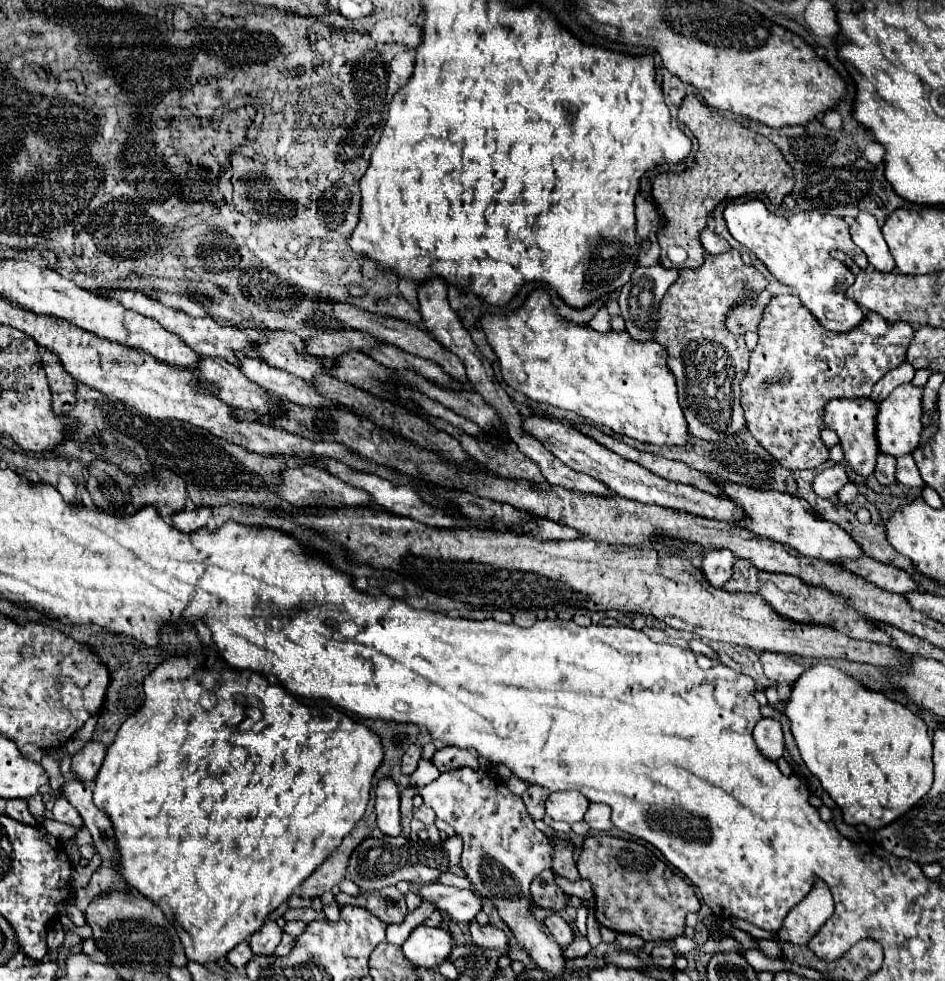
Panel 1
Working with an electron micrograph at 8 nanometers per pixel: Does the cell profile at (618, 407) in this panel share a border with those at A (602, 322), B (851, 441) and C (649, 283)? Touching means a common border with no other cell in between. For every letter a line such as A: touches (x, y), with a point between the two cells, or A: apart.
A: touches (598, 331)
B: apart
C: touches (636, 340)

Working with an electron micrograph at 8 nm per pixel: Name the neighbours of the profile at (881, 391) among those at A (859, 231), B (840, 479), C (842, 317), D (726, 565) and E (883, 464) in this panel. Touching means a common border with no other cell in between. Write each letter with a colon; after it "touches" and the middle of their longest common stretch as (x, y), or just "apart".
A: apart
B: apart
C: apart
D: apart
E: apart

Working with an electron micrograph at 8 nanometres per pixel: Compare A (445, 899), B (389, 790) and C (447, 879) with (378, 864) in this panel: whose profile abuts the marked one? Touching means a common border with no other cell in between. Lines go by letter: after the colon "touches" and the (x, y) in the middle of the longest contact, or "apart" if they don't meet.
A: touches (427, 883)
B: touches (393, 836)
C: touches (441, 874)

